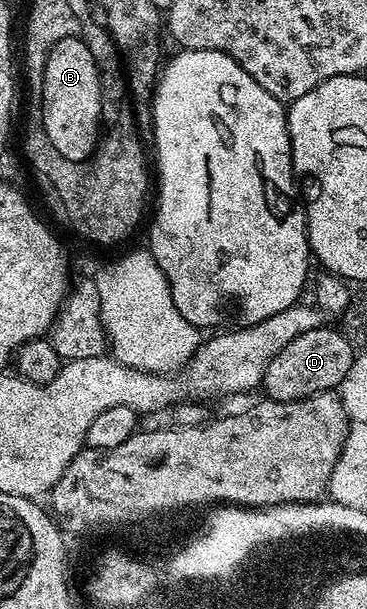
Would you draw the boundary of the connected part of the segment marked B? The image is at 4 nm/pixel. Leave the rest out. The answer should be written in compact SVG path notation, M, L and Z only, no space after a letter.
M81 36L60 39L44 67L44 131L64 159L88 161L98 147L101 124L102 79L92 51Z

